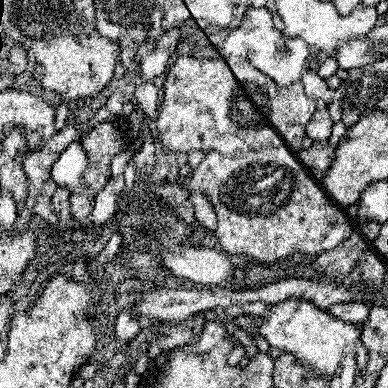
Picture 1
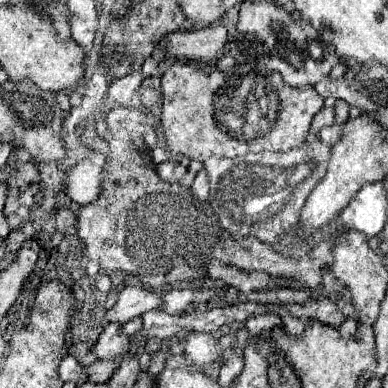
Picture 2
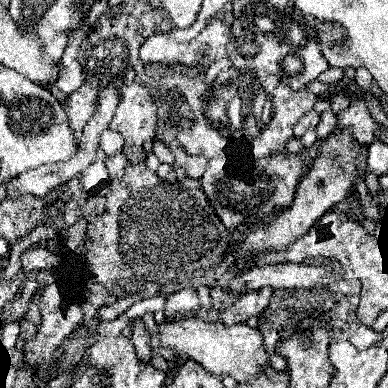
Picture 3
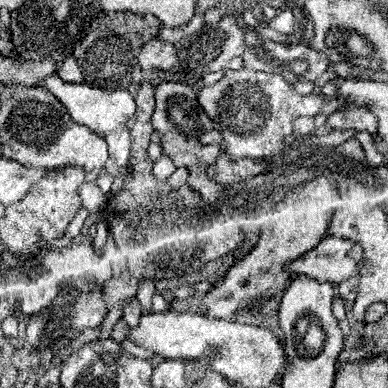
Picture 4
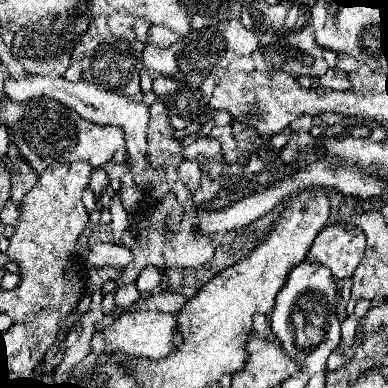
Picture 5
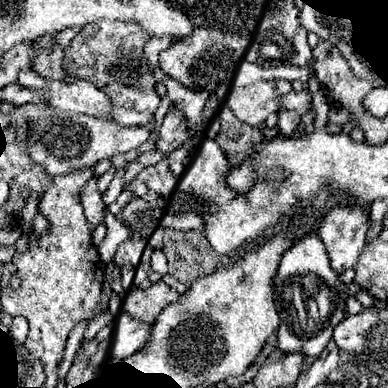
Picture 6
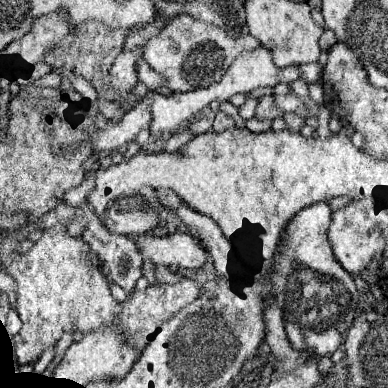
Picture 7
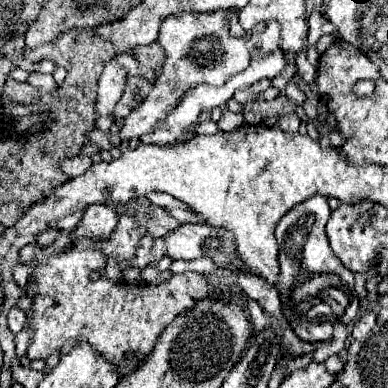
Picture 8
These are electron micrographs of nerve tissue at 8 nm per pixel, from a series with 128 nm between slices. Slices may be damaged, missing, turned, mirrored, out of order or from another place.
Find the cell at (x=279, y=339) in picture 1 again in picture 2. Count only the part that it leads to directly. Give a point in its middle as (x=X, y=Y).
(x=326, y=363)

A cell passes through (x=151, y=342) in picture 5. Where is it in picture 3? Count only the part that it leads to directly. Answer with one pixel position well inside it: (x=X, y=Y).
(x=235, y=350)

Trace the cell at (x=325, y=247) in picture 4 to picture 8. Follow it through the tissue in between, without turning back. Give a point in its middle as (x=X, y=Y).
(x=361, y=233)

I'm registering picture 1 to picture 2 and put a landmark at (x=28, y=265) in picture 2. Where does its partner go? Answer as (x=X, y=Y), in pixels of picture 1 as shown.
(x=32, y=262)

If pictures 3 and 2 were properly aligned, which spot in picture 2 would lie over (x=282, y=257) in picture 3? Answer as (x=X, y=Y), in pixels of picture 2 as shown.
(x=290, y=256)

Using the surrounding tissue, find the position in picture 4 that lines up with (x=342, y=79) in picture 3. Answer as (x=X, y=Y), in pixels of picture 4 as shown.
(x=344, y=79)

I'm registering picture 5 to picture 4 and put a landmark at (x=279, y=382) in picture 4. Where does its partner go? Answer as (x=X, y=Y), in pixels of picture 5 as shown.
(x=273, y=383)

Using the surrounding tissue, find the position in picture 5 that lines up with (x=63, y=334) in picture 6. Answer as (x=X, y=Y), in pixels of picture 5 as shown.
(x=50, y=329)

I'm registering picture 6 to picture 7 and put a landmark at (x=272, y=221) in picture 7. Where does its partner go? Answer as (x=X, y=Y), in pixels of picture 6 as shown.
(x=259, y=216)

